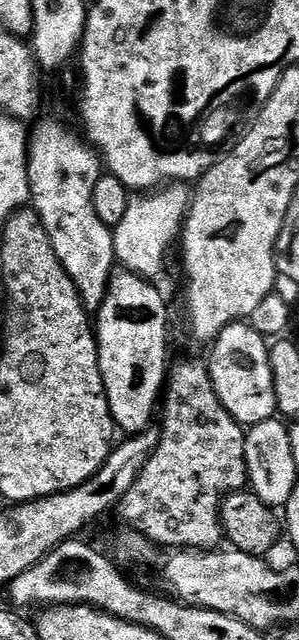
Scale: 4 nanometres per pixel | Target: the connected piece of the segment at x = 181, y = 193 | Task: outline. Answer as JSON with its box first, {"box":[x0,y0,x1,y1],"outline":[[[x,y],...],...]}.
{"box":[112,183,191,281],"outline":[[[181,183],[166,186],[153,194],[132,196],[123,219],[112,230],[118,264],[124,270],[150,281],[156,280],[155,277],[160,273],[171,243],[176,242],[177,234],[181,232],[191,202],[190,190]]]}

